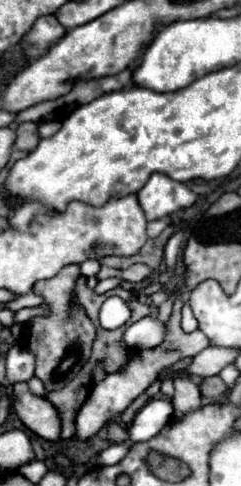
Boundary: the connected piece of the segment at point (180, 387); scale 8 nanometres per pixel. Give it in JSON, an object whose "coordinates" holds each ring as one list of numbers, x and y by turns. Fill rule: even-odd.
{"coordinates":[[177,376,173,382,175,382,175,394,171,398,173,418,181,420,185,412,195,412,197,408,201,408,201,394,197,384,193,384,189,378]]}

